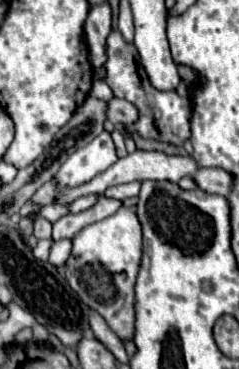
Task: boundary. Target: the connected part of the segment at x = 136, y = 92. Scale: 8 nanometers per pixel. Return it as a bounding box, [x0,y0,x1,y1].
[105,31,191,145]

